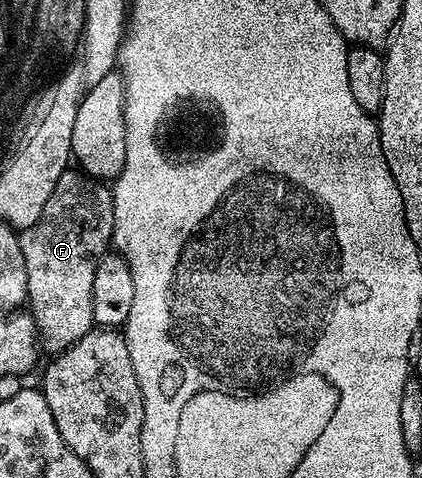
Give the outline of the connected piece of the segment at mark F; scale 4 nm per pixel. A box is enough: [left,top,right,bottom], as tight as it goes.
[21,169,114,356]

